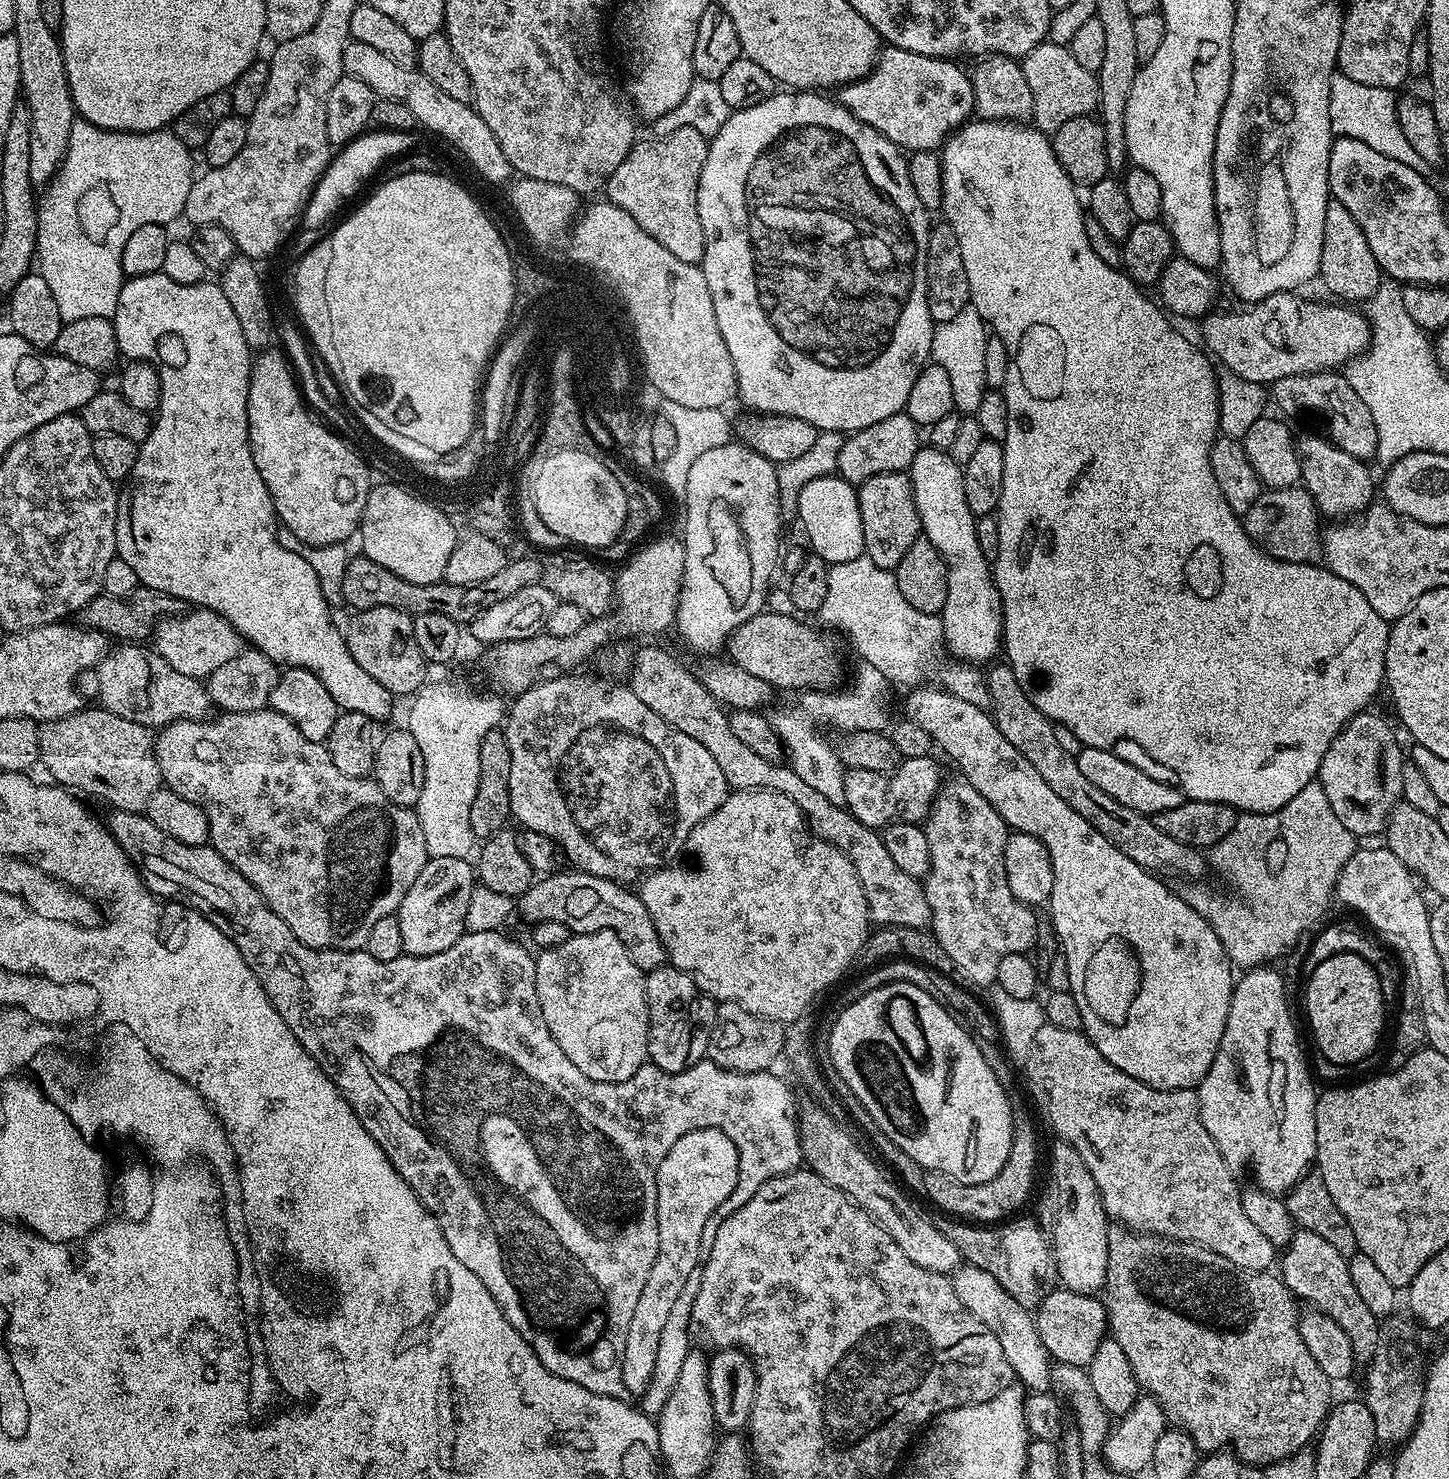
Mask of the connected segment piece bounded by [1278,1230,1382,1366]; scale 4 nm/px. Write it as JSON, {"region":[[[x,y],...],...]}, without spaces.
{"region":[[[1298,1230],[1279,1257],[1278,1275],[1293,1296],[1301,1301],[1306,1300],[1307,1305],[1334,1318],[1334,1322],[1342,1326],[1346,1338],[1350,1338],[1350,1346],[1354,1346],[1357,1365],[1367,1366],[1382,1346],[1381,1321],[1374,1314],[1370,1314],[1370,1309],[1362,1303],[1362,1297],[1350,1278],[1348,1261],[1349,1257],[1338,1254],[1338,1250],[1334,1250],[1334,1246],[1326,1242],[1326,1238],[1313,1232]]]}

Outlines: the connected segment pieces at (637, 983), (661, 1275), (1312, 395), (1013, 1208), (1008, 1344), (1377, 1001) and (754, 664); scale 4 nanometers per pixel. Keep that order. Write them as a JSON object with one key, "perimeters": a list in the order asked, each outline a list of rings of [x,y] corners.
{"perimeters":[[[[608,928],[597,932],[569,935],[568,940],[562,942],[562,946],[543,949],[536,956],[536,989],[538,990],[538,1006],[542,1006],[542,1018],[546,1018],[546,1026],[550,1030],[554,1042],[558,1042],[558,1046],[562,1046],[562,1054],[566,1054],[566,1058],[570,1058],[570,1062],[574,1062],[574,1066],[578,1066],[578,1070],[582,1070],[582,1074],[586,1074],[586,1078],[590,1078],[594,1082],[626,1082],[626,1078],[633,1076],[648,1060],[648,1007],[646,1006],[646,986],[644,985],[645,975],[646,973],[642,969],[634,966],[634,958],[630,958],[622,938],[618,938],[618,934],[614,934]]],[[[699,1128],[689,1132],[689,1134],[684,1134],[678,1141],[674,1142],[674,1145],[666,1152],[666,1157],[659,1163],[658,1170],[656,1171],[655,1178],[655,1214],[658,1218],[658,1254],[654,1258],[654,1263],[650,1268],[650,1272],[646,1278],[646,1285],[642,1288],[642,1293],[638,1296],[638,1305],[634,1306],[633,1317],[630,1320],[630,1327],[627,1330],[626,1336],[626,1346],[623,1347],[623,1362],[622,1362],[622,1373],[624,1373],[625,1383],[630,1387],[631,1393],[643,1393],[651,1384],[652,1374],[654,1374],[654,1367],[656,1361],[656,1353],[658,1351],[659,1341],[661,1339],[661,1333],[665,1323],[667,1323],[667,1317],[671,1313],[671,1309],[680,1294],[687,1291],[689,1287],[687,1284],[695,1272],[699,1269],[701,1263],[701,1256],[704,1250],[704,1242],[701,1242],[702,1236],[709,1231],[710,1225],[713,1223],[712,1215],[727,1202],[731,1196],[735,1197],[737,1195],[740,1186],[740,1151],[734,1146],[734,1142],[730,1142],[730,1138],[726,1138],[726,1134],[721,1128]]],[[[1339,371],[1311,372],[1305,376],[1278,378],[1270,386],[1270,396],[1285,412],[1285,417],[1297,412],[1304,420],[1313,420],[1319,431],[1328,437],[1334,446],[1354,454],[1354,458],[1368,462],[1375,457],[1378,450],[1378,430],[1374,430],[1374,418],[1370,418],[1370,409],[1366,402],[1354,394],[1354,386]]],[[[1016,1106],[1012,1109],[1010,1154],[1006,1158],[1006,1166],[998,1170],[993,1180],[981,1184],[963,1184],[941,1172],[925,1171],[924,1192],[940,1207],[941,1213],[965,1222],[992,1226],[997,1222],[1007,1221],[1013,1214],[1019,1213],[1019,1208],[1031,1198],[1032,1187],[1036,1184],[1036,1163],[1039,1160],[1040,1148],[1036,1145],[1036,1128],[1032,1125],[1027,1110]]],[[[965,1263],[950,1276],[954,1286],[954,1294],[958,1294],[958,1302],[978,1318],[998,1338],[1006,1360],[1010,1362],[1013,1377],[1029,1393],[1047,1393],[1052,1388],[1053,1361],[1048,1355],[1046,1346],[1042,1346],[1042,1338],[1038,1338],[1038,1326],[1033,1313],[1023,1308],[1019,1302],[1004,1289],[1002,1282],[994,1278],[994,1274],[986,1274],[986,1270]]],[[[1334,954],[1334,958],[1326,958],[1326,962],[1322,962],[1322,966],[1311,972],[1307,979],[1304,1008],[1308,1011],[1308,1024],[1312,1027],[1317,1050],[1332,1064],[1356,1064],[1366,1059],[1384,1032],[1386,1005],[1376,969],[1370,966],[1370,962],[1358,958],[1358,954]]],[[[762,610],[736,628],[735,634],[726,645],[727,655],[733,664],[742,666],[742,670],[747,670],[749,674],[754,674],[754,678],[762,678],[762,682],[770,682],[776,690],[835,689],[836,682],[844,672],[844,660],[840,657],[841,641],[827,631],[819,632],[796,619],[800,618]]]]}

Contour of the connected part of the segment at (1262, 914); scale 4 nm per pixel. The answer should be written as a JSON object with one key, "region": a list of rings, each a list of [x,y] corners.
{"region":[[[1313,782],[1302,786],[1282,810],[1237,815],[1234,830],[1213,846],[1210,850],[1211,871],[1216,871],[1228,883],[1229,892],[1215,892],[1204,882],[1188,882],[1184,884],[1182,895],[1195,912],[1206,918],[1214,934],[1218,934],[1218,942],[1222,942],[1229,960],[1237,969],[1259,968],[1276,962],[1272,960],[1278,959],[1287,948],[1294,947],[1307,928],[1315,929],[1325,919],[1324,911],[1328,903],[1333,903],[1342,866],[1346,866],[1357,849],[1357,837],[1352,836],[1335,816],[1326,798],[1326,790],[1322,790],[1320,783]]]}

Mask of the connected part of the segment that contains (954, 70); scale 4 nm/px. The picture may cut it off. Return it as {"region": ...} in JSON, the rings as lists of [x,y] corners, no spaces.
{"region":[[[885,47],[881,51],[876,65],[868,75],[852,84],[839,89],[838,99],[843,108],[850,110],[854,118],[874,126],[878,134],[890,138],[902,150],[913,152],[931,152],[939,149],[944,141],[973,115],[972,81],[969,73],[959,68],[957,61],[942,56],[914,54],[910,50]]]}

